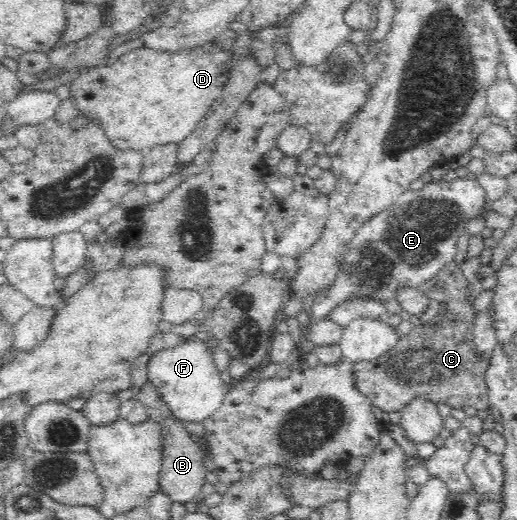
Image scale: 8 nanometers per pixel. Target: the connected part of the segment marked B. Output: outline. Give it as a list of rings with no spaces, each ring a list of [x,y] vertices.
[[[147,383],[142,390],[136,392],[136,397],[144,405],[148,418],[160,425],[162,470],[159,476],[159,488],[169,493],[173,502],[190,503],[197,498],[200,488],[207,481],[205,477],[207,471],[203,460],[204,450],[193,435],[184,428],[184,424],[176,420],[170,407],[164,403],[162,395],[152,383]]]

